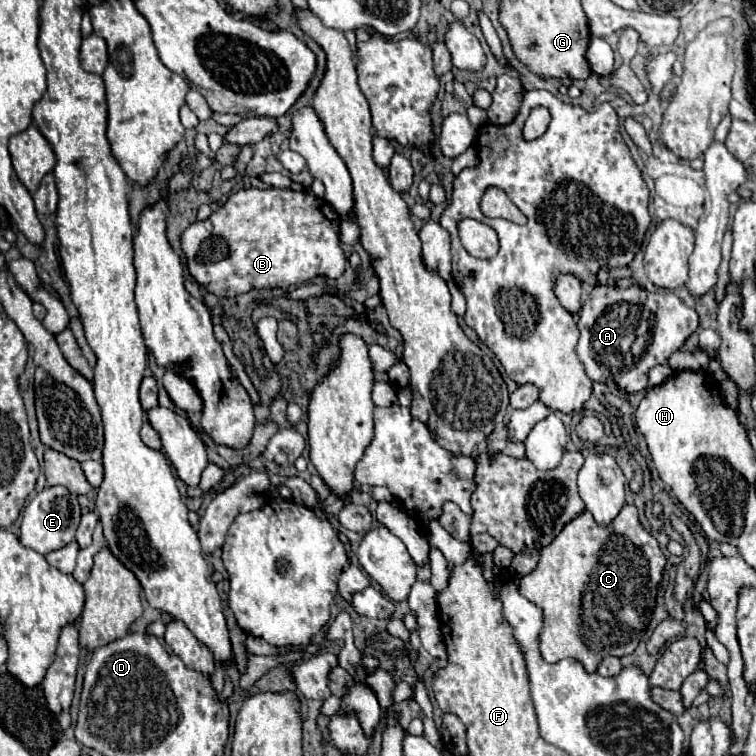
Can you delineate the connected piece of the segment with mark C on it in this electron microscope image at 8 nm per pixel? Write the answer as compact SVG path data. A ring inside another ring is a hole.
M623 505L613 523L605 527L597 525L587 509L577 515L577 519L571 519L553 539L553 543L541 547L541 559L535 571L519 579L521 595L539 605L545 615L543 633L539 637L543 659L547 663L557 663L571 657L581 661L585 671L593 673L597 671L597 665L605 655L623 657L627 653L633 653L651 621L665 563L667 559L661 553L657 539L641 525L635 505ZM583 599L595 599L595 609L585 611Z

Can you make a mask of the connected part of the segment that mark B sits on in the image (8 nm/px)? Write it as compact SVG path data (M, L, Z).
M241 189L215 211L207 221L189 225L181 235L181 249L187 259L191 277L215 297L235 297L251 289L277 289L301 285L317 275L337 279L345 271L345 255L339 243L339 215L315 195L291 189Z

